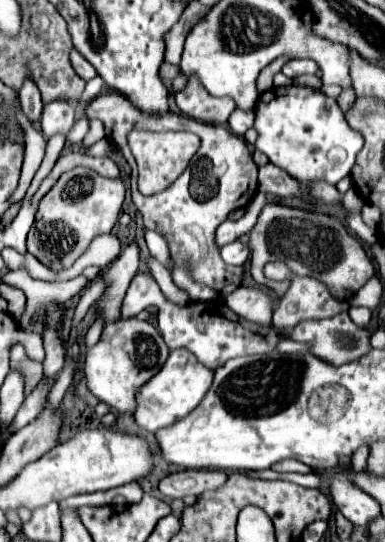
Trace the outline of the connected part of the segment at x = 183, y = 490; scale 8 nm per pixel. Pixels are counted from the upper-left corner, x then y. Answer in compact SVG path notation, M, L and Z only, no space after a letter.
M184 469L160 479L158 489L166 497L182 499L184 495L200 495L204 491L218 489L224 485L226 477L228 475L224 471L216 469Z

